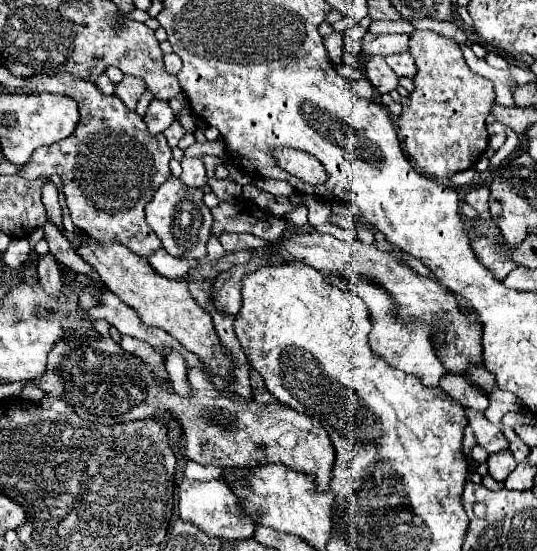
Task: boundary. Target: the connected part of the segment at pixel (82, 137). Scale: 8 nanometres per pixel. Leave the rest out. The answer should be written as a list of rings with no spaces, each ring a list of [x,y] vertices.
[[[73,75],[27,77],[31,93],[63,93],[77,101],[81,119],[75,131],[49,147],[39,147],[25,169],[19,173],[27,179],[47,177],[57,173],[63,181],[63,193],[71,211],[73,223],[93,239],[115,239],[129,247],[139,257],[149,257],[161,247],[161,239],[145,223],[145,205],[155,189],[171,175],[171,149],[163,135],[149,135],[145,121],[135,111],[127,109],[117,95],[105,95],[95,83]]]

